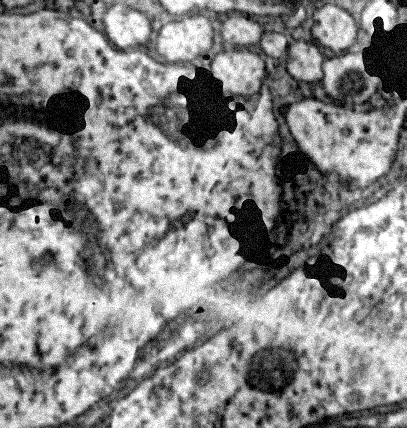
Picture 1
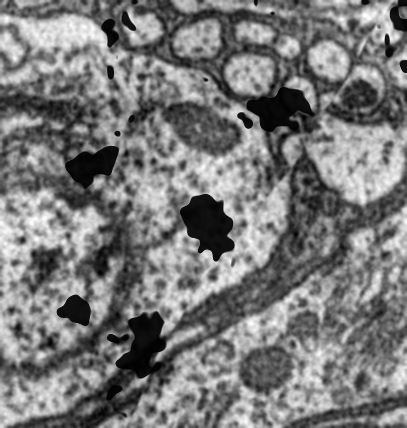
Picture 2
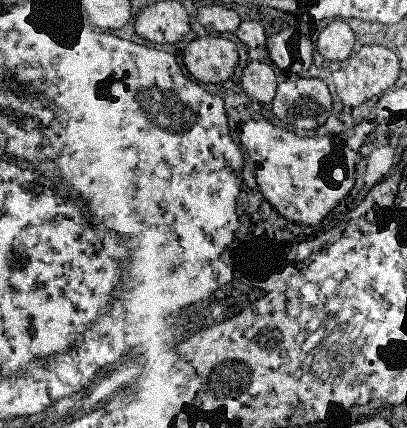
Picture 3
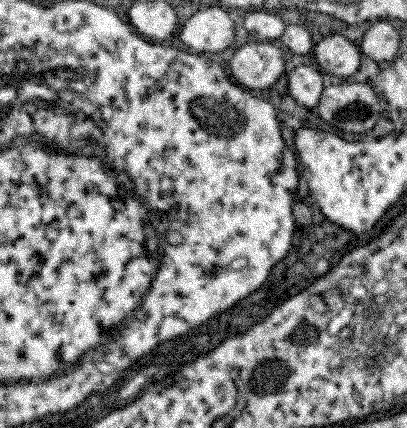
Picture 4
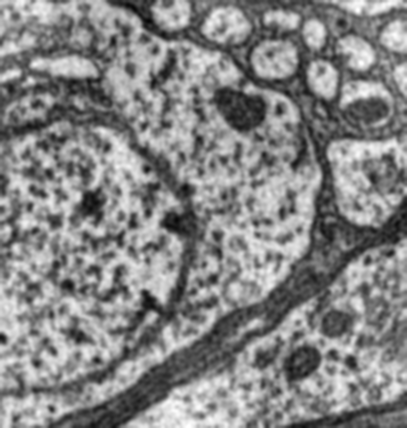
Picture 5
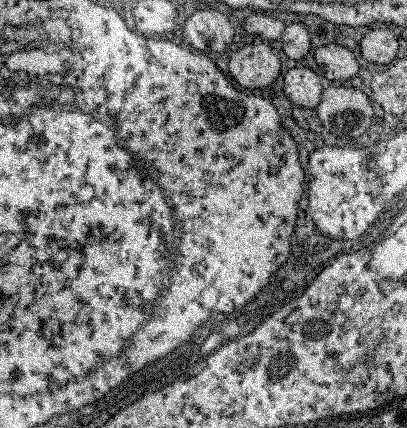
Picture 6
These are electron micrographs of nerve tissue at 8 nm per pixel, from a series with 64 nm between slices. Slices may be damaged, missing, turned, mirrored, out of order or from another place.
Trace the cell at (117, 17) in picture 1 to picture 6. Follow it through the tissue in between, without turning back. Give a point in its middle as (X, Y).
(155, 15)

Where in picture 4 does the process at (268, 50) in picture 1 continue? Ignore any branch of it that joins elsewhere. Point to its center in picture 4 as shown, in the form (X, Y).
(296, 38)

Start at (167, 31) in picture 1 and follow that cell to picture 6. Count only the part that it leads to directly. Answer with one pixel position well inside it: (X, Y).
(209, 31)

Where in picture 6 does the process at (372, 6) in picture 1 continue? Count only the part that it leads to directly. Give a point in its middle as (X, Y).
(380, 46)

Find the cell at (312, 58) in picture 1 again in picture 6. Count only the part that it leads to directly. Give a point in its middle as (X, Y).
(302, 86)

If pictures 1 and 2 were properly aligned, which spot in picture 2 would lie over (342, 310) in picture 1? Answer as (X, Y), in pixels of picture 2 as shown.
(350, 316)

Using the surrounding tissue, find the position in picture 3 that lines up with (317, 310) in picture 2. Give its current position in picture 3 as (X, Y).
(279, 324)

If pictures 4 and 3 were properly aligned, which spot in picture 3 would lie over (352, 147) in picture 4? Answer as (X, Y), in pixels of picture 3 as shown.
(303, 146)

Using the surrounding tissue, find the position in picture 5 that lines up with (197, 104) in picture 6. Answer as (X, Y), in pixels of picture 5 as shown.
(217, 101)

